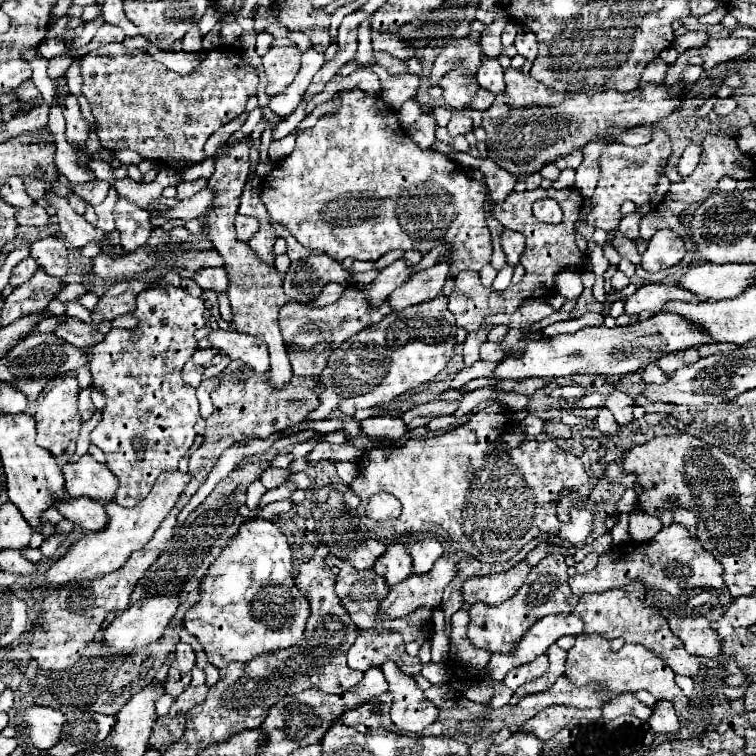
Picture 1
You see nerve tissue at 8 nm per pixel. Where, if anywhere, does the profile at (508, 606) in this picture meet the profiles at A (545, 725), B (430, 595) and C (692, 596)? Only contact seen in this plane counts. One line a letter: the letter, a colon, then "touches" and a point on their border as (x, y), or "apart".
A: apart
B: apart
C: touches (572, 587)

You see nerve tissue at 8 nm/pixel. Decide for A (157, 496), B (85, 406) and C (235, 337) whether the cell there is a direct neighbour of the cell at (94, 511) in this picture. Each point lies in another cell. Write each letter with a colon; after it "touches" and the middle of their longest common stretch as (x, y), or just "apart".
A: touches (103, 526)
B: apart
C: apart

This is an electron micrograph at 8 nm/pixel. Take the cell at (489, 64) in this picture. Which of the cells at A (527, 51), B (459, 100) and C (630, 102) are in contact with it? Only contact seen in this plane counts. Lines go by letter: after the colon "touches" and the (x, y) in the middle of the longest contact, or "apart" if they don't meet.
A: apart
B: touches (477, 81)
C: touches (503, 83)

